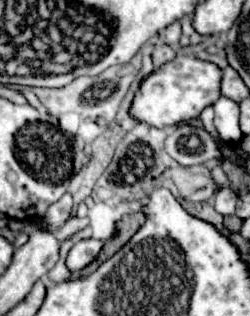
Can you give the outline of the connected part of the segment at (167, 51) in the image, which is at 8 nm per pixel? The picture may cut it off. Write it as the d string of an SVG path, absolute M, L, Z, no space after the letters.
M165 44L157 46L157 50L153 52L153 64L155 64L155 68L163 66L165 62L169 62L173 58L175 58L175 50L171 46L165 46Z

